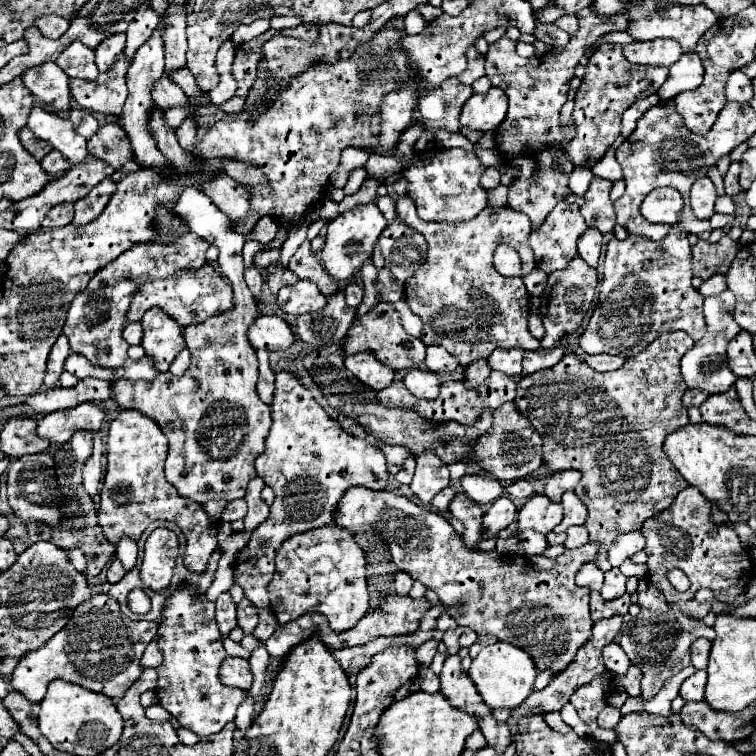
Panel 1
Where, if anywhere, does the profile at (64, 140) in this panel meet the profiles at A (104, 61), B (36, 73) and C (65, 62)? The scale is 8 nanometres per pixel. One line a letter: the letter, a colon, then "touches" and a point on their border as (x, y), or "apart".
A: apart
B: touches (51, 109)
C: apart

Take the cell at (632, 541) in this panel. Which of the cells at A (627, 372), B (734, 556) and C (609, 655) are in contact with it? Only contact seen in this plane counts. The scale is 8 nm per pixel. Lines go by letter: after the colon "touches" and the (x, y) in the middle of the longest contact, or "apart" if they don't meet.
A: touches (614, 540)
B: touches (644, 538)
C: apart

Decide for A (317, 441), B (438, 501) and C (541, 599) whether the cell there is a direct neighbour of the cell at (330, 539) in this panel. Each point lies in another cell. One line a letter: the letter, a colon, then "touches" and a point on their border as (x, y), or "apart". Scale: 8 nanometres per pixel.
A: touches (276, 553)
B: apart
C: touches (344, 528)

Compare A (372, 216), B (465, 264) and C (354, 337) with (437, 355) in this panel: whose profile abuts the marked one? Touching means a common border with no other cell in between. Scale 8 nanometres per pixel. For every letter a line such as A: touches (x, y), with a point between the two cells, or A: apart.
A: apart
B: touches (447, 351)
C: touches (425, 356)

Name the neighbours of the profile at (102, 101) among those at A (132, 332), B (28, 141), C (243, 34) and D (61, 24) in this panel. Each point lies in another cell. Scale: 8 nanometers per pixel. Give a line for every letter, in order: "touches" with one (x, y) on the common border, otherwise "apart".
A: apart
B: apart
C: apart
D: apart

